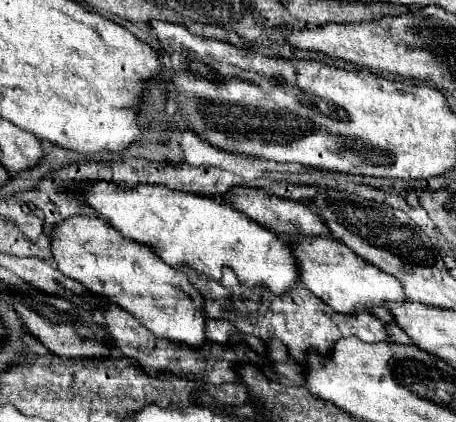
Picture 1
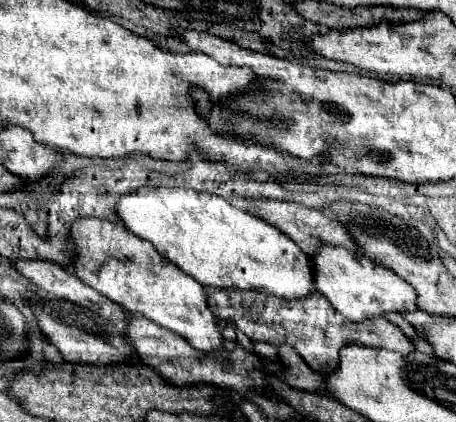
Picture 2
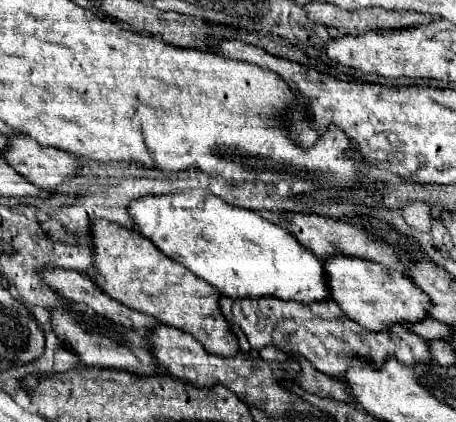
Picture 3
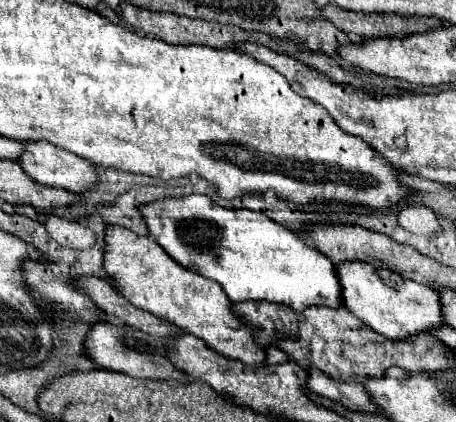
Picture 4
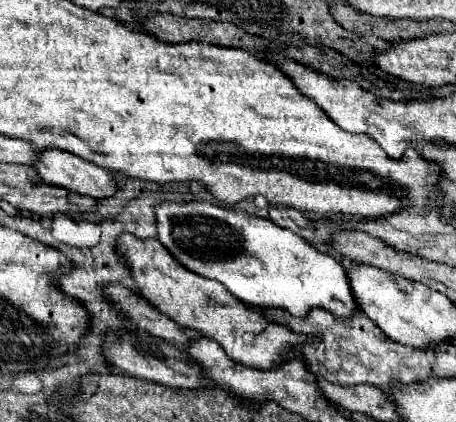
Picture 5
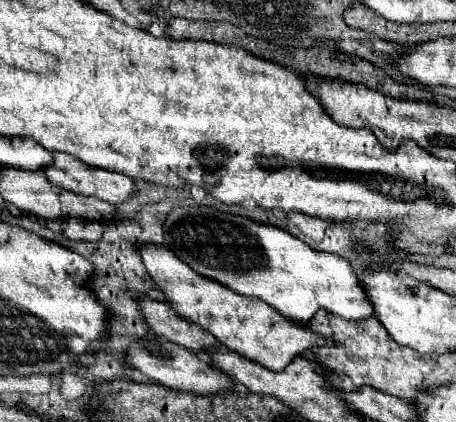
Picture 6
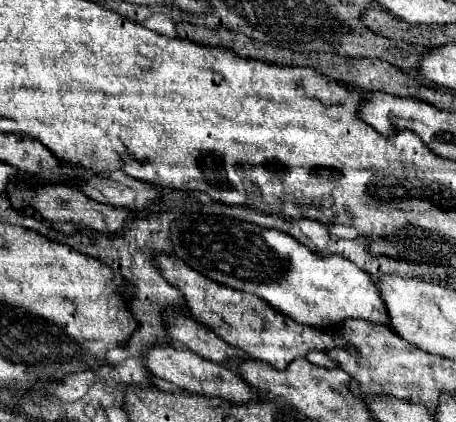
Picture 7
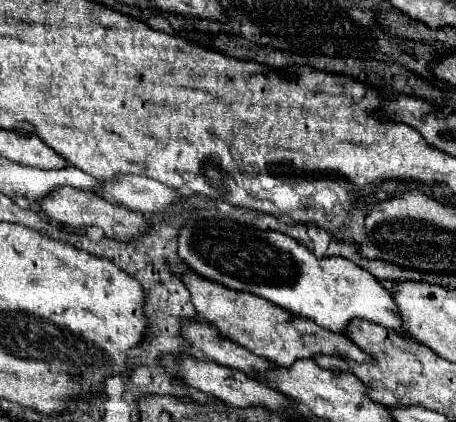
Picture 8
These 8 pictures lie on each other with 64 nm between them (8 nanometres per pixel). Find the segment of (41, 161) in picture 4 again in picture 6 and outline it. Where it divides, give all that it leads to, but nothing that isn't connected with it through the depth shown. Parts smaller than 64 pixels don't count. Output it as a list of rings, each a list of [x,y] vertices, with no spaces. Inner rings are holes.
[[[52,152],[52,158],[54,162],[44,168],[48,182],[72,190],[76,194],[96,196],[110,204],[120,204],[128,200],[134,188],[132,178],[118,172],[92,168],[66,152]]]

